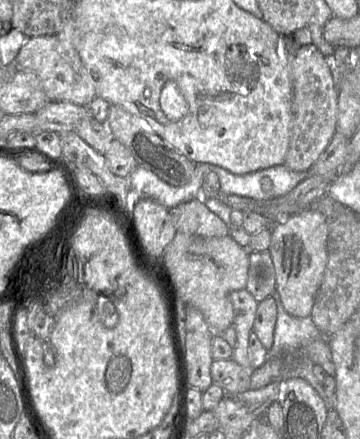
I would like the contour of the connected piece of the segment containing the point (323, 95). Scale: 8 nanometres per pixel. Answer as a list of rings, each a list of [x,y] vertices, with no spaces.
[[[287,37],[288,64],[292,80],[292,121],[285,165],[294,172],[307,172],[319,159],[336,133],[338,92],[330,61],[315,45],[297,45]]]

